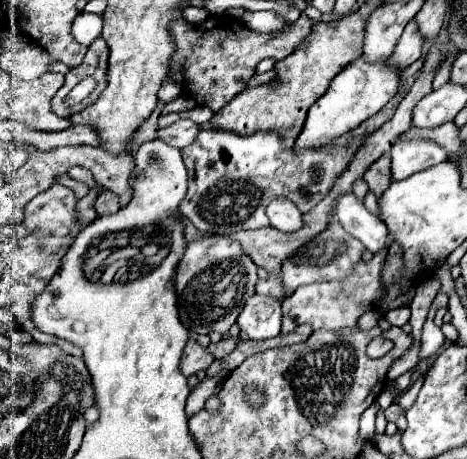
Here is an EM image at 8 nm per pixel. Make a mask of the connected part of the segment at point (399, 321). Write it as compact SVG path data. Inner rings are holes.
M402 306L402 308L390 310L390 312L386 312L384 318L386 318L392 326L404 326L404 324L410 320L410 308L408 308L408 306Z

